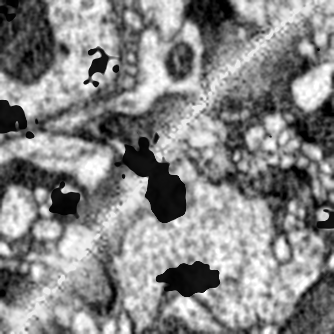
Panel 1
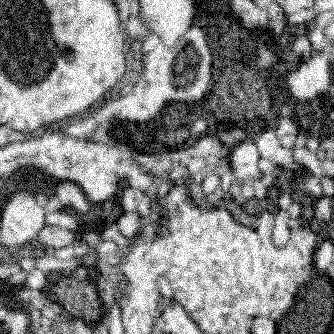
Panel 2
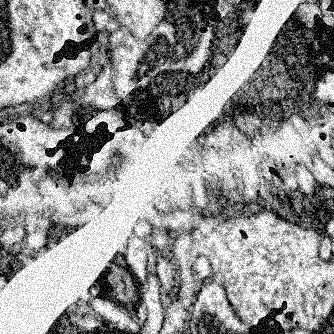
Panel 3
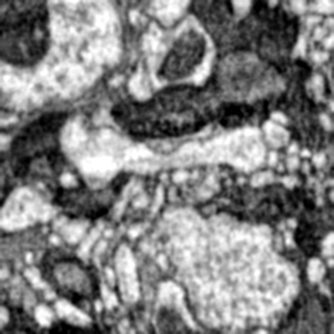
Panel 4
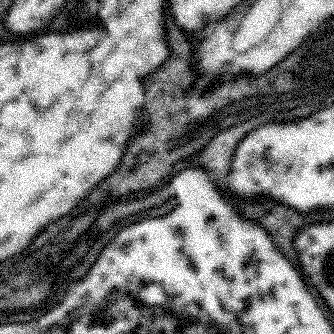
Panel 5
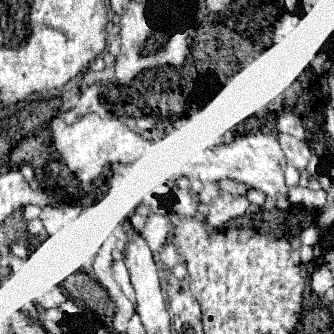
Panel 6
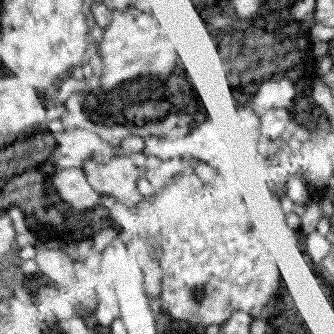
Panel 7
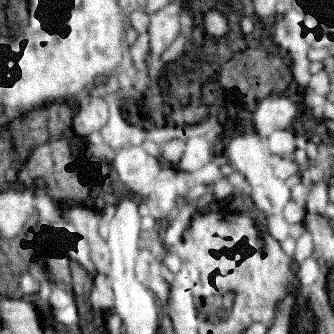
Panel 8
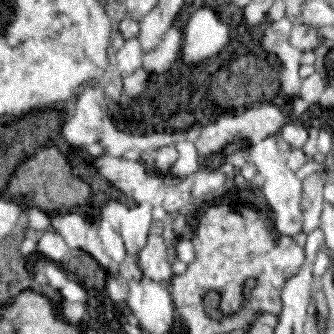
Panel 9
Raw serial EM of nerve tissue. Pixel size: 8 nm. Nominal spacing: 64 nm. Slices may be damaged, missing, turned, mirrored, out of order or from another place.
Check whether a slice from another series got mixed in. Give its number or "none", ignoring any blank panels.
5

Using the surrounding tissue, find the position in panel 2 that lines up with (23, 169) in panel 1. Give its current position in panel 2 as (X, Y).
(28, 176)

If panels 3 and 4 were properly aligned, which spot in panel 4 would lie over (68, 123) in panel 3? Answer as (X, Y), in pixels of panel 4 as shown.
(106, 122)

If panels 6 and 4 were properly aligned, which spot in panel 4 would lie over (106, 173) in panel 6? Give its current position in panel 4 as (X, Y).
(117, 183)

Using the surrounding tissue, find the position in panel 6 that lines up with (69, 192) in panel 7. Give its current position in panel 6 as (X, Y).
(75, 152)

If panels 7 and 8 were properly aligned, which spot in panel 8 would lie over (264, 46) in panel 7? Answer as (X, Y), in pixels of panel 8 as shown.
(260, 67)

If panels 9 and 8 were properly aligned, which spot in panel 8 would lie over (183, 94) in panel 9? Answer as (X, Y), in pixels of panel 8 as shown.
(194, 86)

